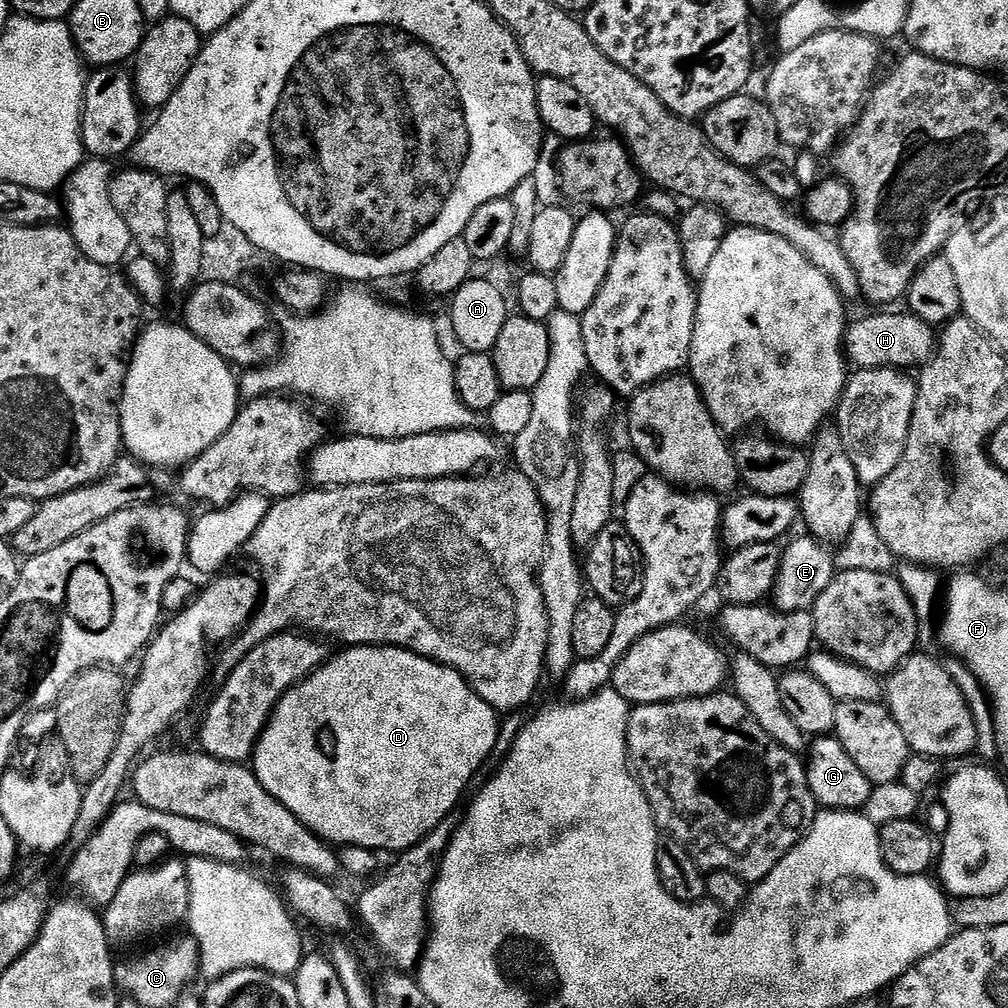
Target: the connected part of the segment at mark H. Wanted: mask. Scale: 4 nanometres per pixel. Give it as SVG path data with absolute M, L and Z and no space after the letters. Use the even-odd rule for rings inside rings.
M876 310L873 316L864 316L847 325L844 334L844 351L849 365L862 368L898 368L912 370L932 359L938 343L933 325L907 311Z

